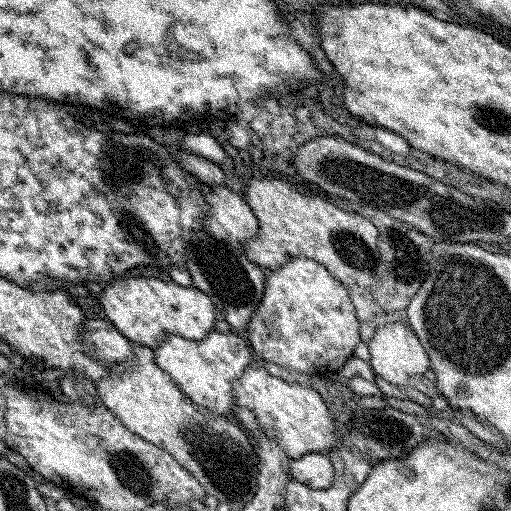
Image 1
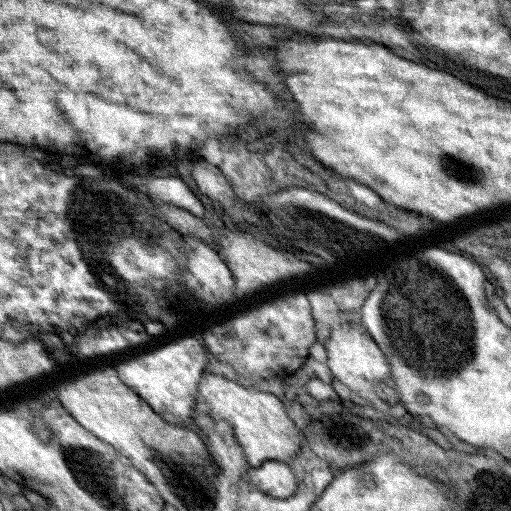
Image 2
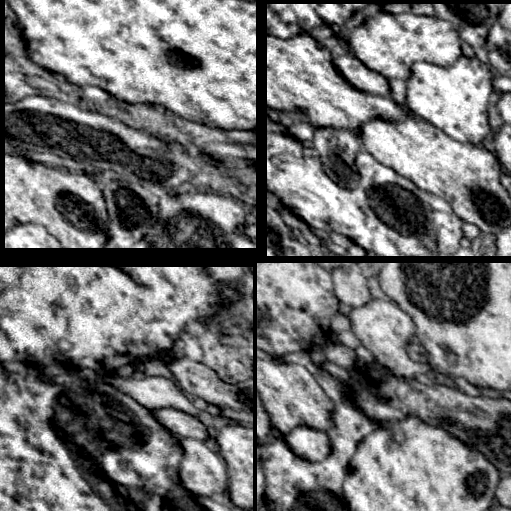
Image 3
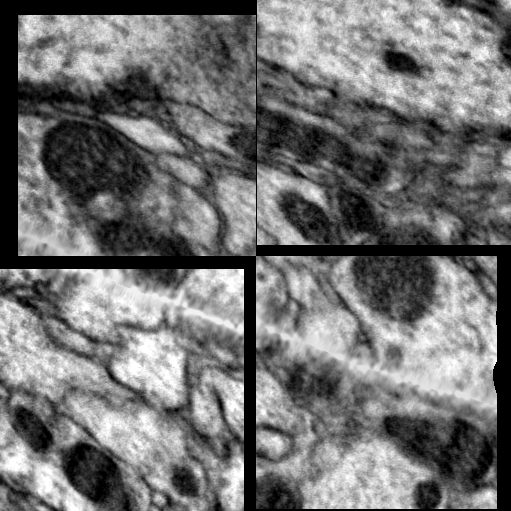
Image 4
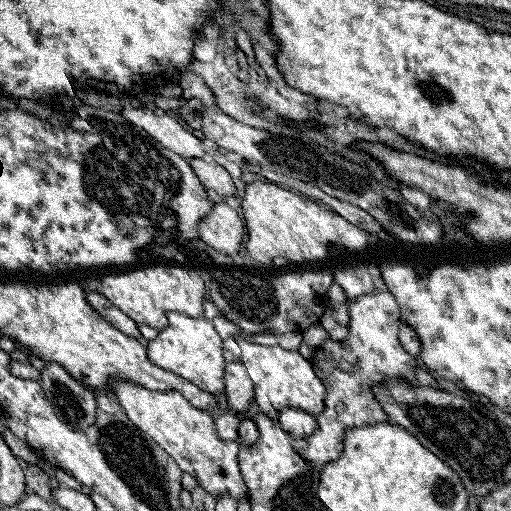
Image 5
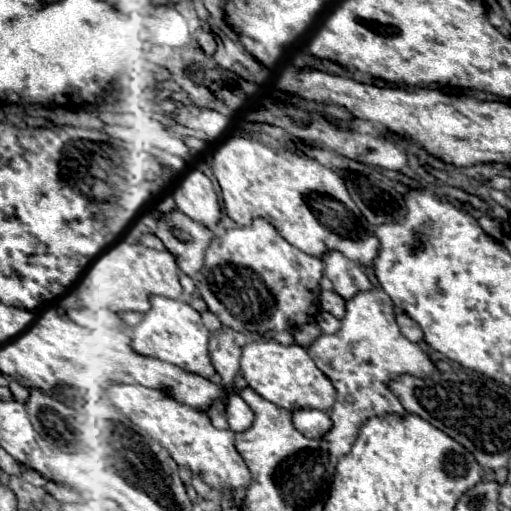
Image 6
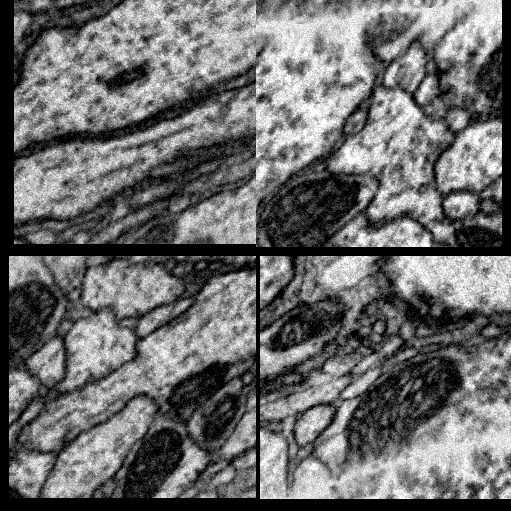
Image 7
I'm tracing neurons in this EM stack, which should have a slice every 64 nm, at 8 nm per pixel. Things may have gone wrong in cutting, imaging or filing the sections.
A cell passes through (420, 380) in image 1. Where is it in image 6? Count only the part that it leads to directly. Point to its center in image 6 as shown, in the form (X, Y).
(409, 328)

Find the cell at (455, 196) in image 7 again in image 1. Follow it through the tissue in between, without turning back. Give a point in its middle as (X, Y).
(315, 470)

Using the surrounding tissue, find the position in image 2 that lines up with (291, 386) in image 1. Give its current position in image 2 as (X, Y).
(248, 390)

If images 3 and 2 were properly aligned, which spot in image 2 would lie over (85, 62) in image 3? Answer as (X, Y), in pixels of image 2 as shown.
(355, 158)

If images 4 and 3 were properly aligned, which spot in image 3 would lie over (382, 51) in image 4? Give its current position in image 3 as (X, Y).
(151, 46)

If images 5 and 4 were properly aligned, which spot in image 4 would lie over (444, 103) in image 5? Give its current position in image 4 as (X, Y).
(402, 68)

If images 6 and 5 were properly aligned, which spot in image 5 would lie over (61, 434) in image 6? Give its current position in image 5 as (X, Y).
(73, 419)

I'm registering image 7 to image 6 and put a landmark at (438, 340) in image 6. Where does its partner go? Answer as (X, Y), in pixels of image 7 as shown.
(330, 137)

